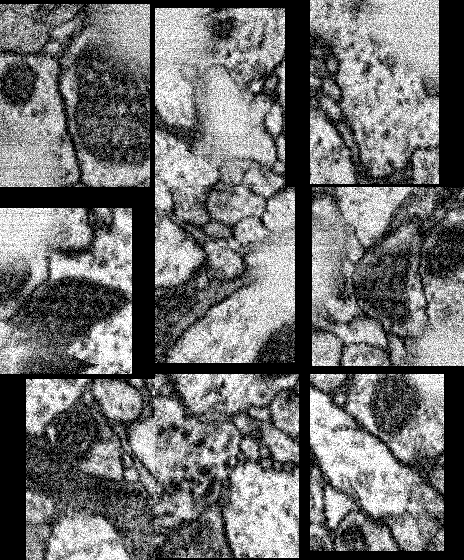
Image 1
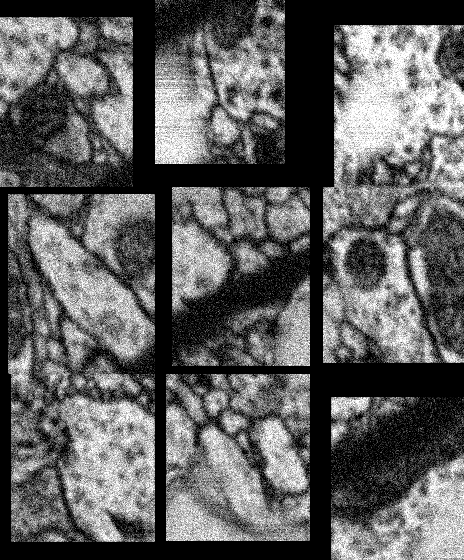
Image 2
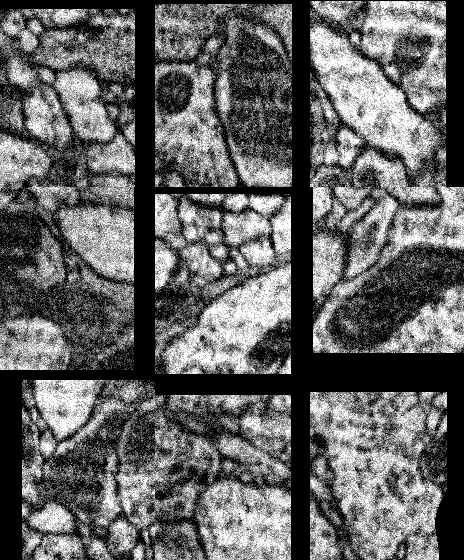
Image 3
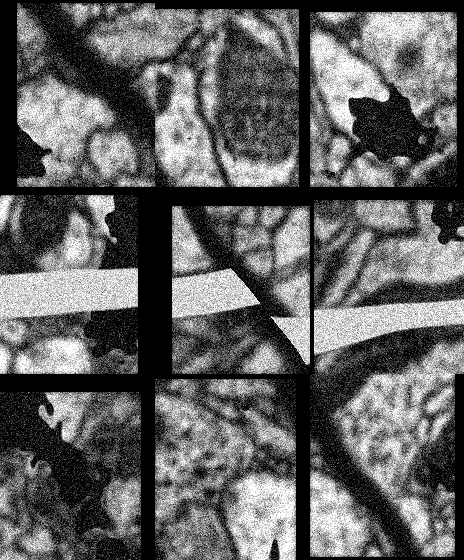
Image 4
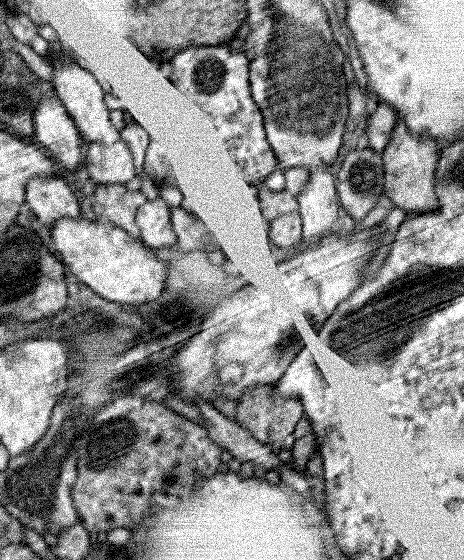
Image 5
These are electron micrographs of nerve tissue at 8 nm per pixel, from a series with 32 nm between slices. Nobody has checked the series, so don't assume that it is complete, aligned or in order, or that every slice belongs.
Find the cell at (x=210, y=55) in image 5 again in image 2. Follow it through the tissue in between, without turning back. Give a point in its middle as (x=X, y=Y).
(x=371, y=268)

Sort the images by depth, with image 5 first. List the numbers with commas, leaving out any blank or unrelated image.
5, 4, 3, 2, 1

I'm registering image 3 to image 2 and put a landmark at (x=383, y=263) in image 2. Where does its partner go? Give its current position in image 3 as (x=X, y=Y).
(x=191, y=90)

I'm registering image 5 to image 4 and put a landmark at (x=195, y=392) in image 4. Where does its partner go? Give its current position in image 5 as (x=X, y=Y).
(x=162, y=397)

